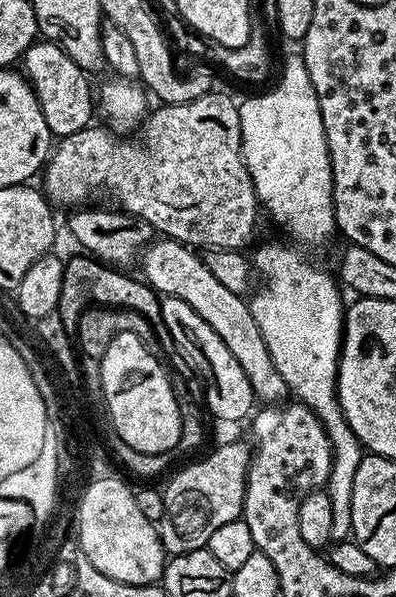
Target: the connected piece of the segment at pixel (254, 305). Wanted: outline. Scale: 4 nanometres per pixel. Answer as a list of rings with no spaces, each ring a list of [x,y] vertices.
[[[271,242],[253,254],[253,270],[263,277],[263,287],[250,295],[249,305],[253,312],[253,320],[257,320],[257,328],[261,328],[261,336],[265,336],[265,344],[269,344],[269,356],[273,356],[273,364],[277,364],[277,372],[285,376],[287,389],[298,401],[303,402],[317,415],[319,423],[327,429],[327,440],[331,448],[331,475],[327,477],[325,487],[332,505],[332,541],[346,541],[351,534],[351,501],[353,500],[353,476],[357,476],[357,464],[361,464],[365,447],[349,428],[339,403],[339,395],[335,384],[335,376],[339,372],[339,351],[343,349],[343,320],[345,317],[345,301],[339,295],[341,286],[334,277],[331,278],[323,270],[318,270],[307,258],[302,258],[291,246],[278,246]]]

